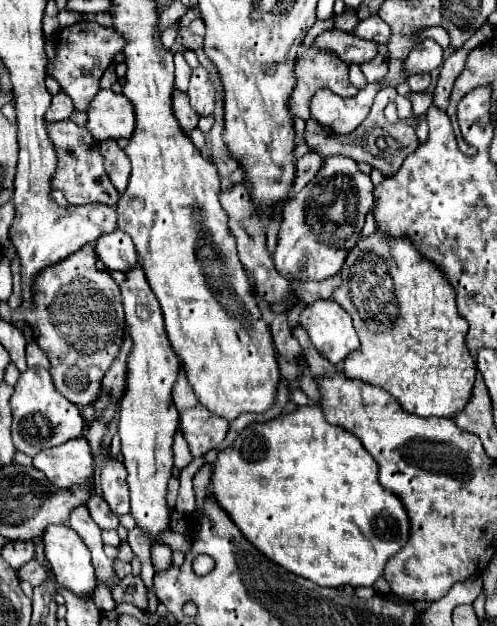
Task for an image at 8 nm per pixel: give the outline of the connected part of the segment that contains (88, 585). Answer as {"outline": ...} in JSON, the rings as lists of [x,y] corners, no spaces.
{"outline":[[[64,524],[50,526],[44,536],[44,552],[58,584],[76,596],[92,598],[96,590],[96,574],[90,552],[82,538]]]}

